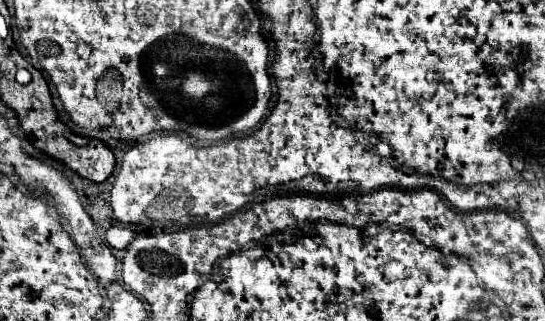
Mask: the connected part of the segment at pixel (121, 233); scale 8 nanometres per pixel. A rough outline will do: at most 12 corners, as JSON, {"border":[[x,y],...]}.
{"border":[[114,225],[105,233],[111,248],[125,248],[135,238],[129,226]]}

